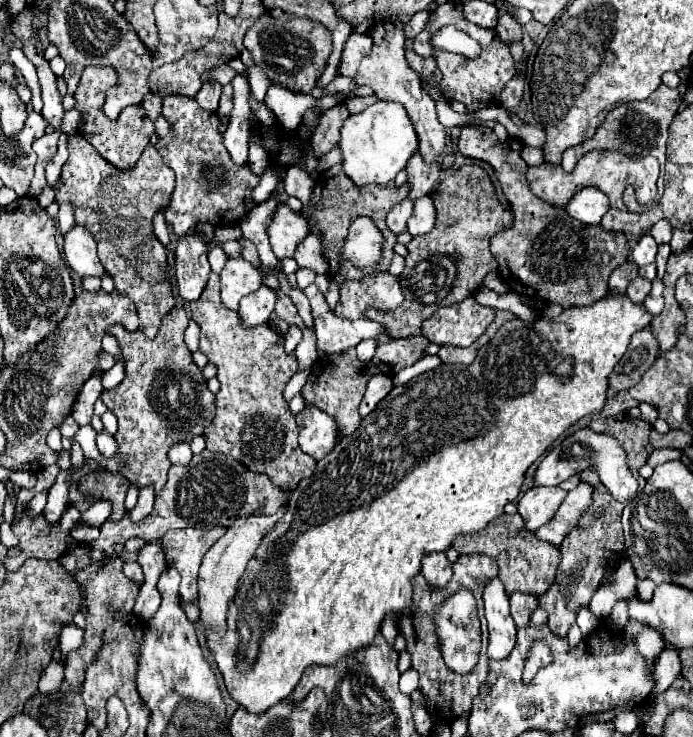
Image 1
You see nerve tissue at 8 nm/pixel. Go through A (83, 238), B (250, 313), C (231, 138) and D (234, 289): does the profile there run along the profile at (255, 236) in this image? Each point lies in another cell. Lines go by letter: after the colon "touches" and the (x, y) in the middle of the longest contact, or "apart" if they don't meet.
A: apart
B: touches (271, 286)
C: apart
D: touches (261, 274)

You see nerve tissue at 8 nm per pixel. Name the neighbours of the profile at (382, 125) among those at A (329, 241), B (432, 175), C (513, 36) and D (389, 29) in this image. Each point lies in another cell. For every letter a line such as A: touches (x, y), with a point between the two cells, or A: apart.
A: touches (371, 183)
B: touches (411, 159)
C: apart
D: touches (408, 115)

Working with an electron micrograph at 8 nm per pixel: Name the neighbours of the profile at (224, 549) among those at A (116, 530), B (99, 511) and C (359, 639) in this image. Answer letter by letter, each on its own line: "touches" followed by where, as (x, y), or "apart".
A: touches (256, 512)
B: apart
C: touches (241, 576)

